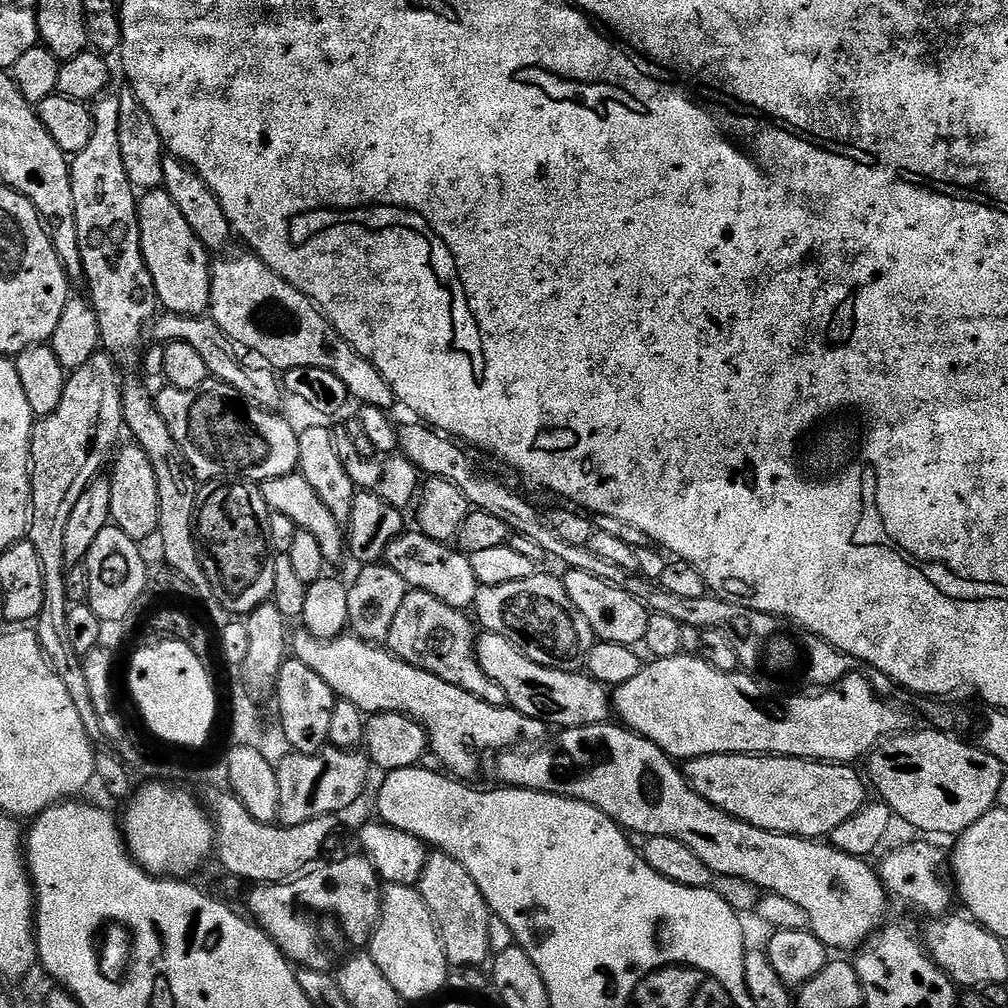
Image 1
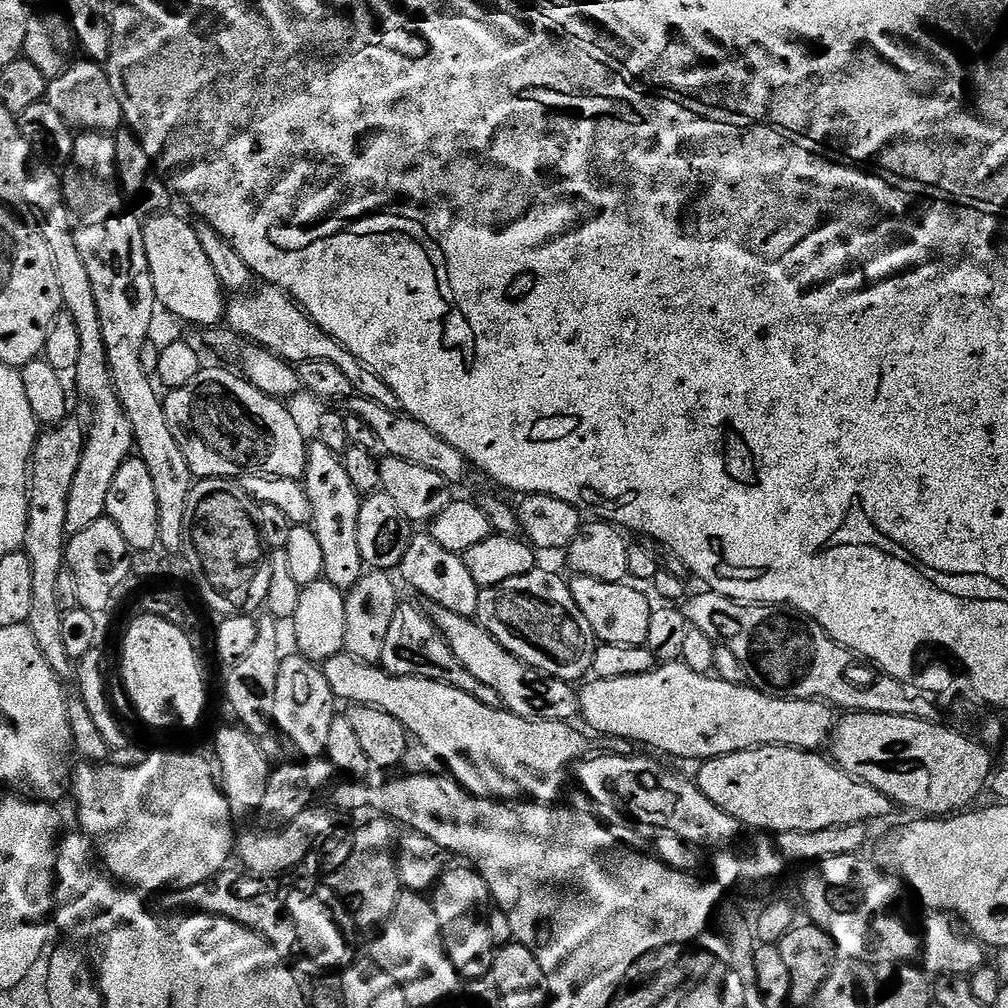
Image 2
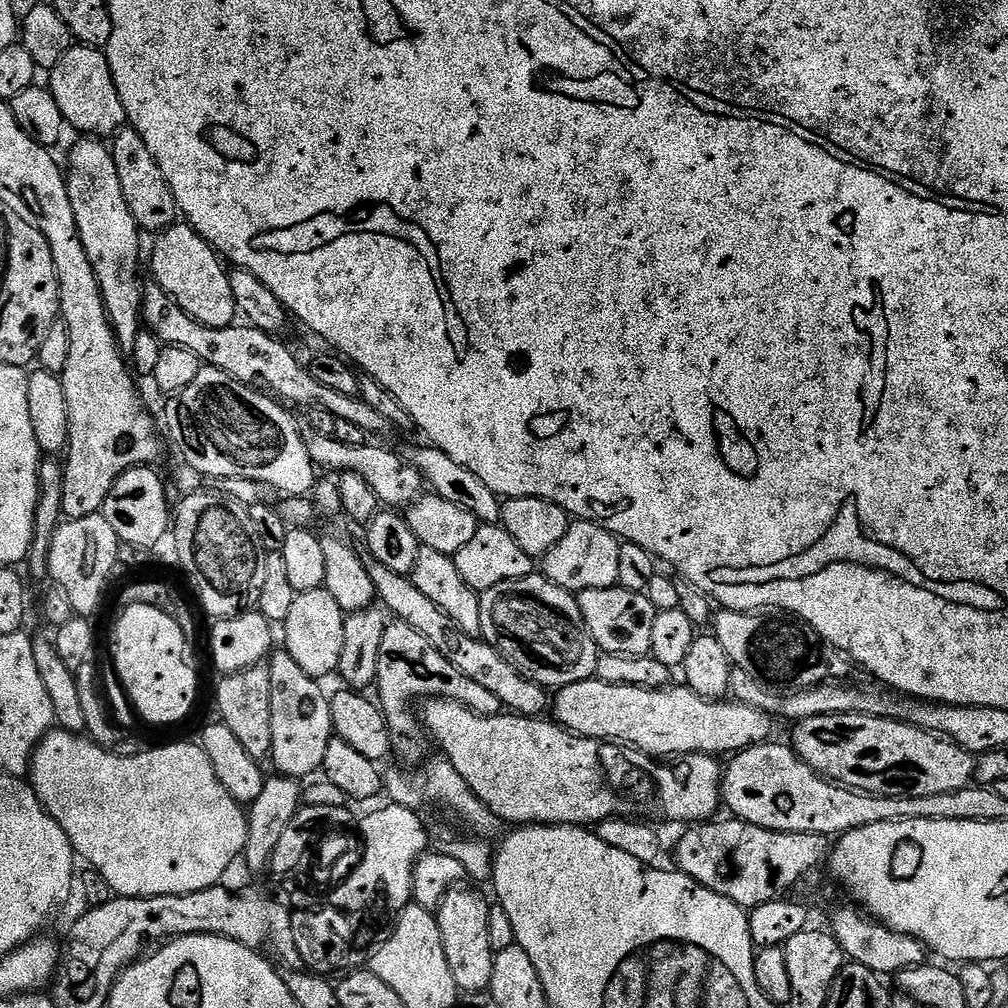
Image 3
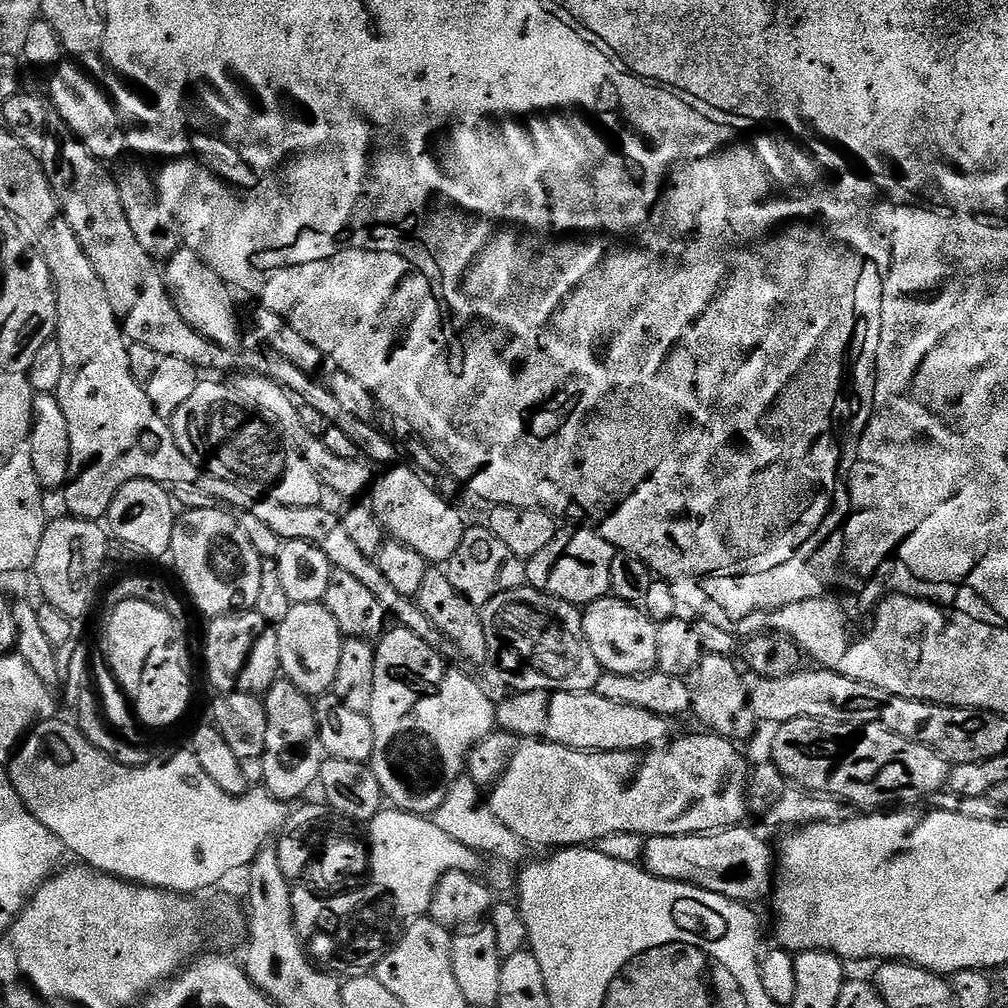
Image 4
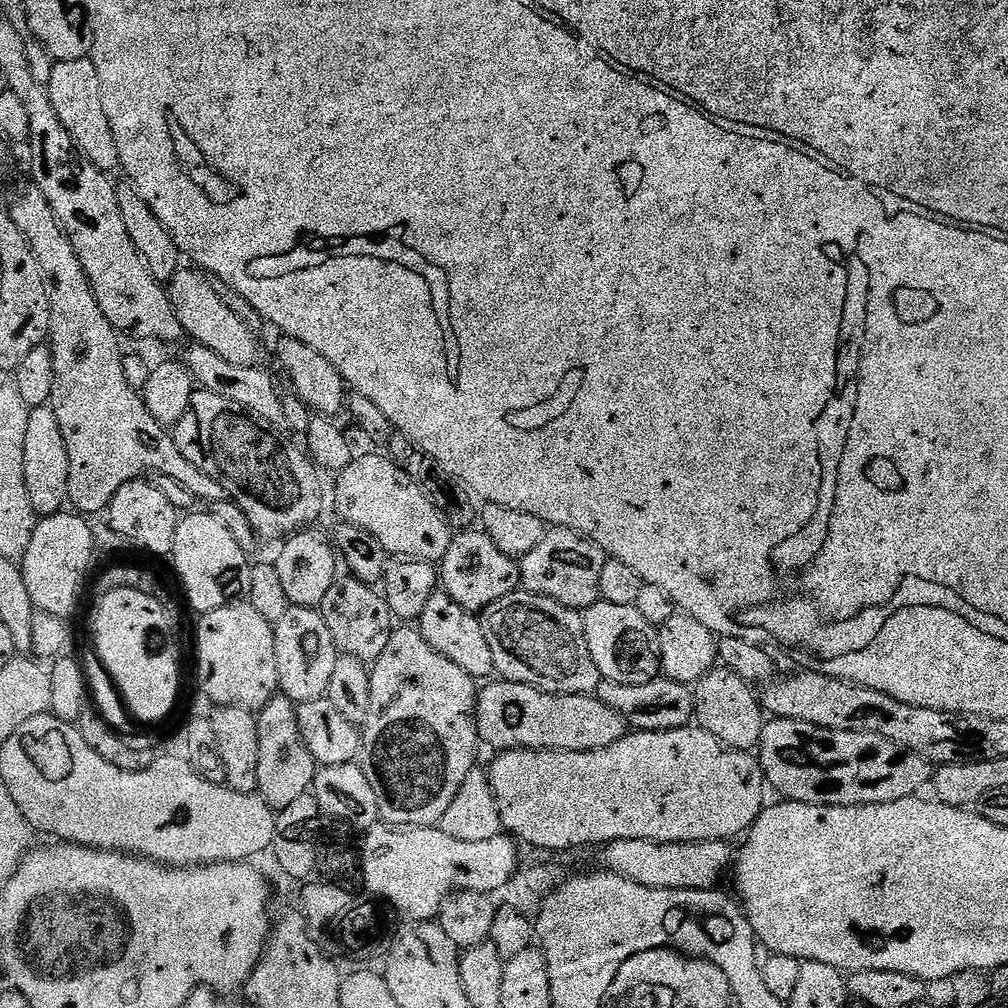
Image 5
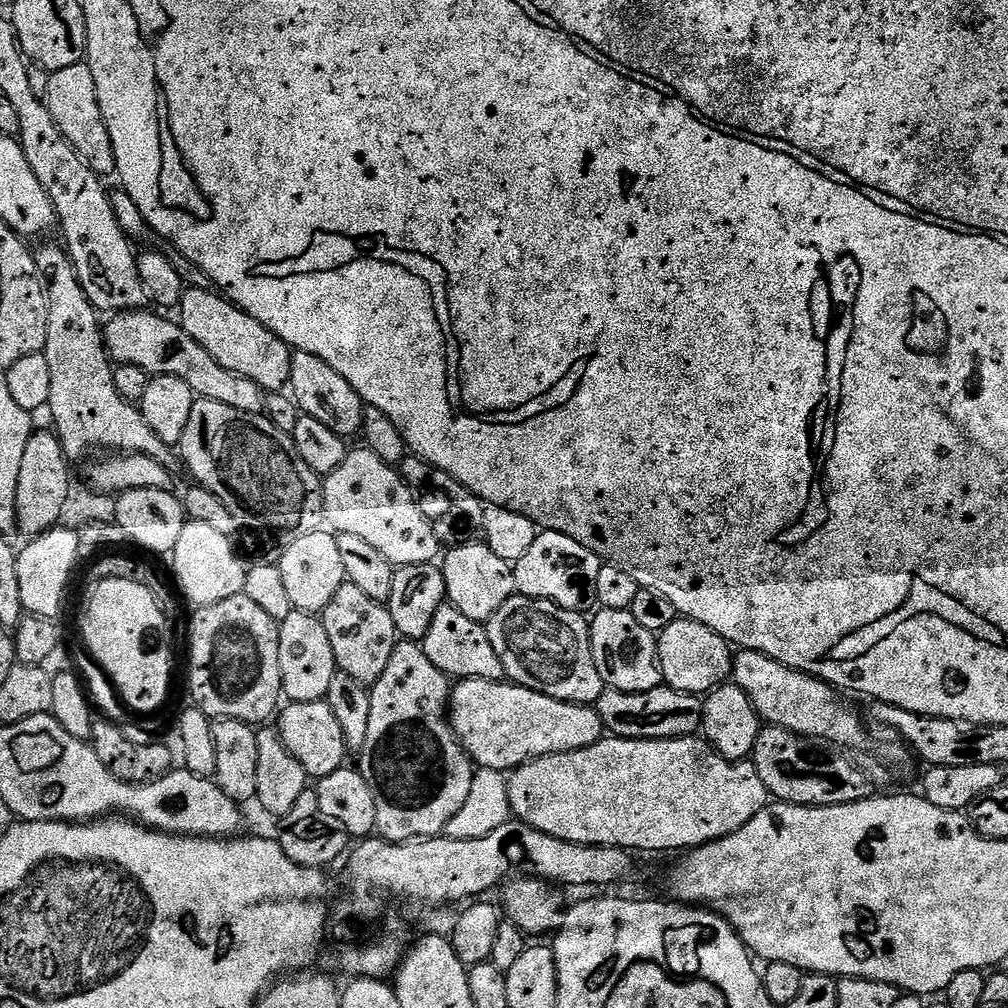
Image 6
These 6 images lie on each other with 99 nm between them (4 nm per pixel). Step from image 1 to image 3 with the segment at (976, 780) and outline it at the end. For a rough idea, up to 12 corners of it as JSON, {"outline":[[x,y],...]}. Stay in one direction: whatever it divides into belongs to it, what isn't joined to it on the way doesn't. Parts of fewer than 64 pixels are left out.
{"outline":[[801,720],[791,747],[874,796],[973,783],[977,757],[913,724]]}

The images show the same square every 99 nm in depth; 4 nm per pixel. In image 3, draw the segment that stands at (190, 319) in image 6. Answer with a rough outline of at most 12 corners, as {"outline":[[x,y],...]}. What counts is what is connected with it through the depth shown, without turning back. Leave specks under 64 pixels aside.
{"outline":[[187,222],[159,233],[155,283],[207,328],[237,319],[229,273]]}

